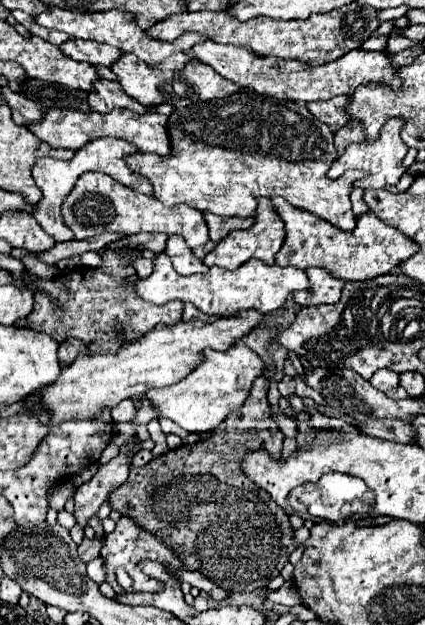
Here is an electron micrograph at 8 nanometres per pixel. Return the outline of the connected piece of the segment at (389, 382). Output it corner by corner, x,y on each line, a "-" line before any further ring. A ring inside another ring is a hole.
378,369
378,373
374,373
374,377
370,379
370,383
380,389
380,391
390,391
390,389
396,389
400,385
400,375
390,371
390,369

